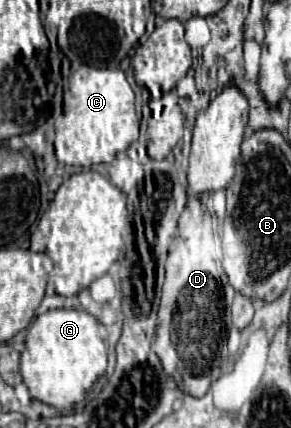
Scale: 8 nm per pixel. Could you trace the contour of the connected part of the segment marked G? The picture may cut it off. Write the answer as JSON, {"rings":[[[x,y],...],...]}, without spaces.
{"rings":[[[50,309],[34,319],[26,335],[20,373],[30,395],[58,409],[82,401],[100,373],[106,371],[106,341],[100,337],[100,323],[94,315],[80,309]]]}

